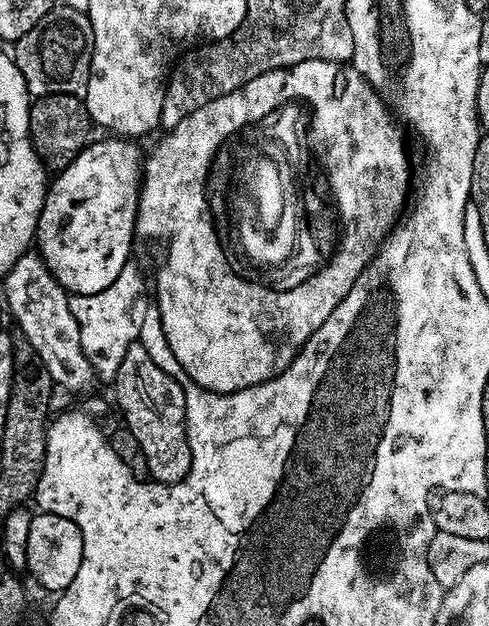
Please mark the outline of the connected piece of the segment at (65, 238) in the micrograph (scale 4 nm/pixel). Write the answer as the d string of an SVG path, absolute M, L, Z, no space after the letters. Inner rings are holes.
M104 138L108 140L100 140L89 143L80 153L74 157L69 165L65 166L58 172L58 175L51 181L48 189L48 196L44 199L44 209L40 212L40 221L36 227L35 247L38 249L38 255L44 259L46 266L50 270L50 274L54 274L54 278L64 287L64 291L69 294L81 296L82 294L98 294L98 290L106 290L106 286L110 286L110 282L114 282L114 278L118 278L118 274L122 274L122 266L130 263L128 256L134 249L134 241L136 239L136 215L140 209L140 182L142 179L142 152L140 156L139 143L133 142L128 138Z

